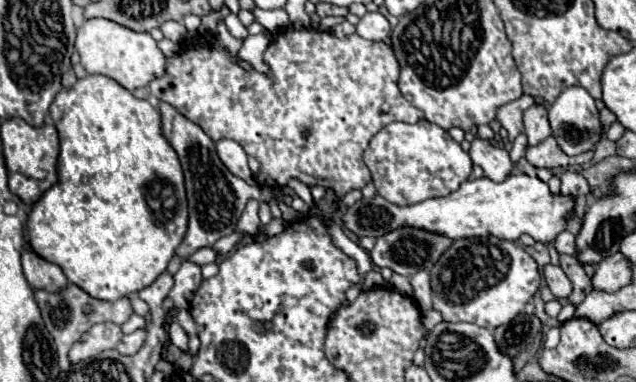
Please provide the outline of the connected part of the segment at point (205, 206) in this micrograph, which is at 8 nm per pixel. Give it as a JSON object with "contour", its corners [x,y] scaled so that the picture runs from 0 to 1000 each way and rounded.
{"contour":[[[250,267],[250,288],[253,288],[256,356],[272,382],[272,393],[278,398],[285,435],[288,435],[294,529],[297,529],[294,613],[291,613],[288,634],[281,639],[281,649],[275,654],[275,665],[281,665],[285,675],[294,675],[307,654],[313,654],[319,644],[335,644],[344,623],[366,613],[373,597],[373,581],[376,581],[376,571],[379,571],[379,560],[382,560],[382,550],[395,518],[417,529],[428,513],[439,521],[448,510],[445,500],[442,503],[436,492],[407,487],[407,482],[395,487],[385,471],[366,461],[354,440],[354,429],[347,429],[344,408],[338,398],[335,366],[310,325],[303,325],[291,304],[285,304],[272,277],[266,277],[259,267]]]}

